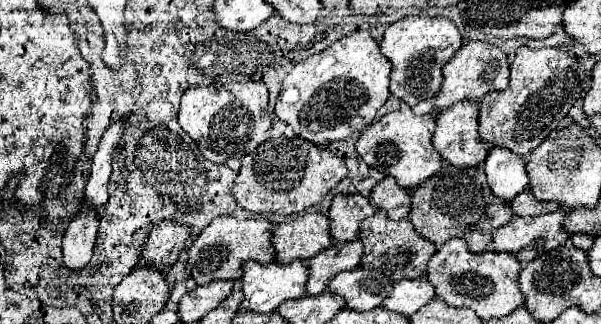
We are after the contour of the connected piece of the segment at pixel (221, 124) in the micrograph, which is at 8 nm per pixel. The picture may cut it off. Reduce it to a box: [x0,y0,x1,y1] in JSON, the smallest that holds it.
[180,79,272,163]

